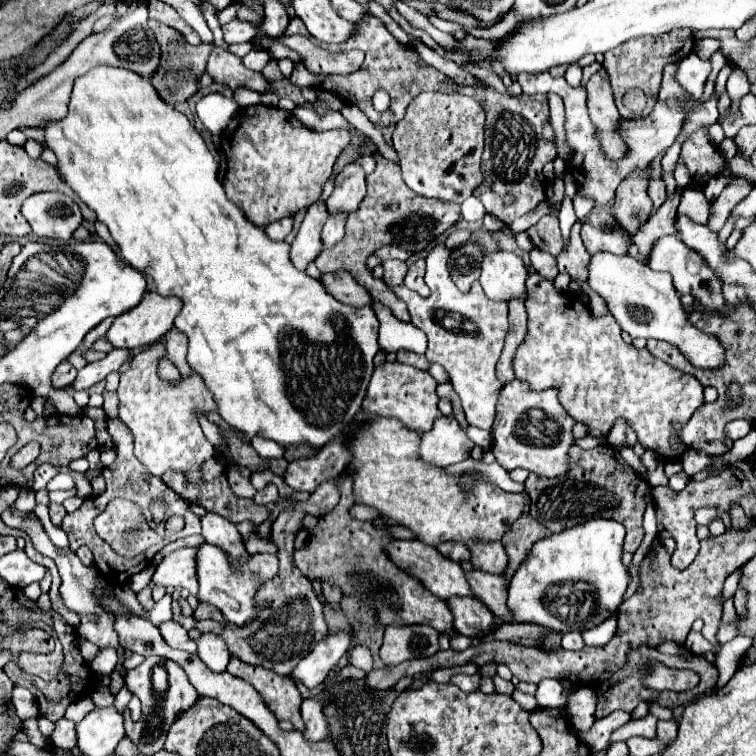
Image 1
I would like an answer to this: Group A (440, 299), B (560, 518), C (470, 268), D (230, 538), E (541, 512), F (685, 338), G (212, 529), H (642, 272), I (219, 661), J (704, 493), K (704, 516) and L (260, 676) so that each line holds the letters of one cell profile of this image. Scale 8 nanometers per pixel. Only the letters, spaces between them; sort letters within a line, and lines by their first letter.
A
B E
C
D G
F H
I
J
K
L

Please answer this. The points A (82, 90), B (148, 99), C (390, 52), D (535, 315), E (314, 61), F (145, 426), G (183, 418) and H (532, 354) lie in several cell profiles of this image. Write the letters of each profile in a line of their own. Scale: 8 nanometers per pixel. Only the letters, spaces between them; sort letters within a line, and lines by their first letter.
A B
C
D H
E
F G

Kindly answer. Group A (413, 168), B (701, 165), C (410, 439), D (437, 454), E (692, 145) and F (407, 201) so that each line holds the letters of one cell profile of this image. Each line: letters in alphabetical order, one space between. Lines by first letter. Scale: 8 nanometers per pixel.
A
B E
C
D
F

